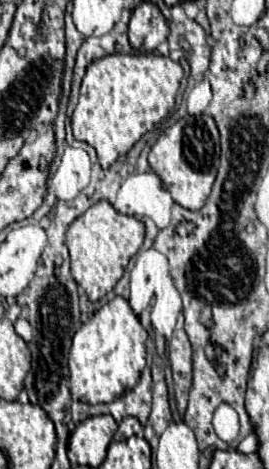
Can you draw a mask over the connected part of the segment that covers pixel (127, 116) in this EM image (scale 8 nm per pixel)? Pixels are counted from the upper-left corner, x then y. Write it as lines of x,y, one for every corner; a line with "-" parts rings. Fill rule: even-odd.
113,53
103,59
93,61
87,67
87,75
81,85
81,97
71,115
73,137
77,141
89,143
97,151
101,167
109,169
119,159
119,155
125,155
147,131
151,131
161,119
165,119
165,115
175,105
175,97
177,97
181,79
183,79
181,65
171,61
169,57
155,55
155,53
141,53
141,55

